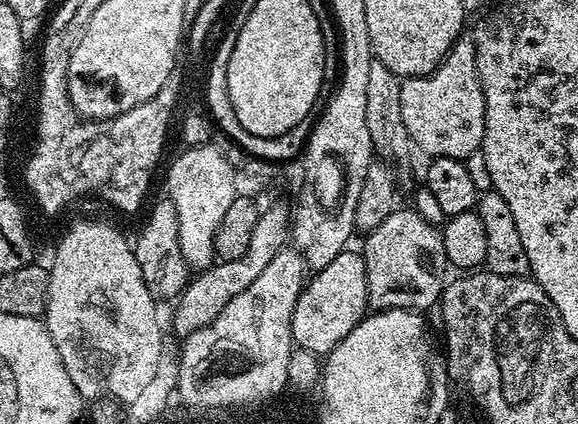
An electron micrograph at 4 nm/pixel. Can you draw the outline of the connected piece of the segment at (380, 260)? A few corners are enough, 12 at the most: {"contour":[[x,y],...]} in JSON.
{"contour":[[397,207],[360,255],[370,310],[426,311],[447,262],[438,226]]}

